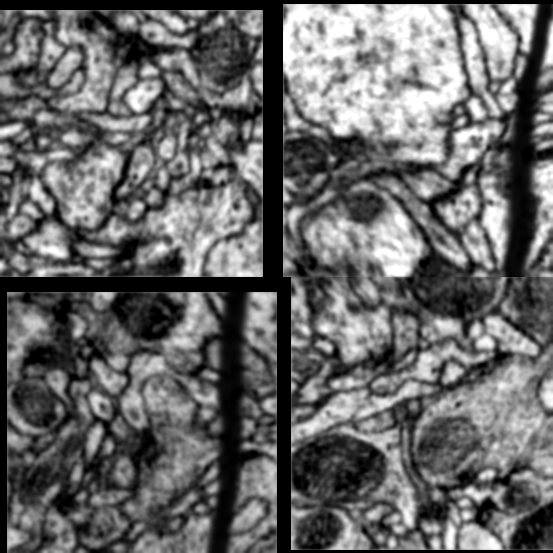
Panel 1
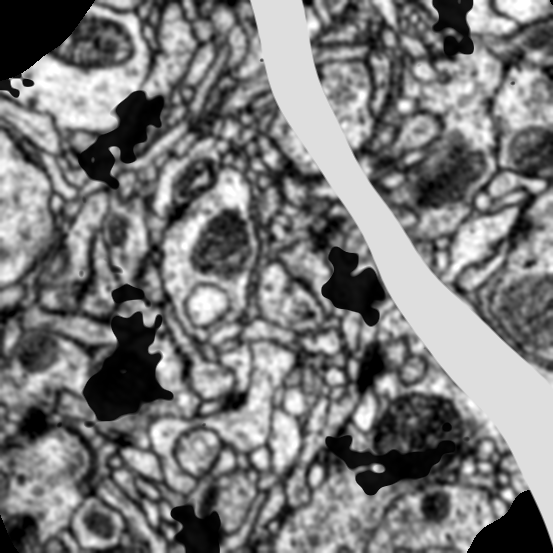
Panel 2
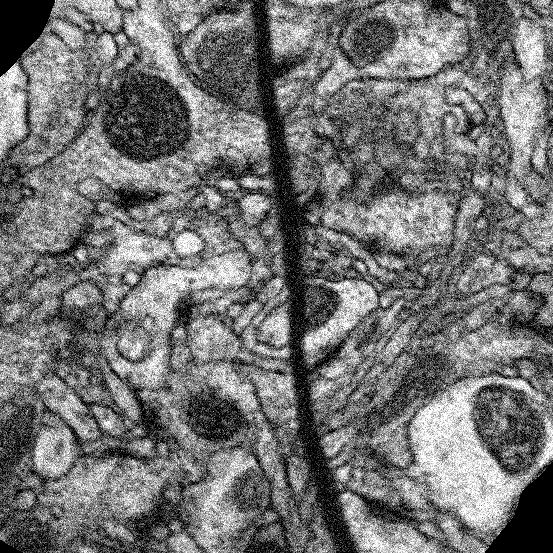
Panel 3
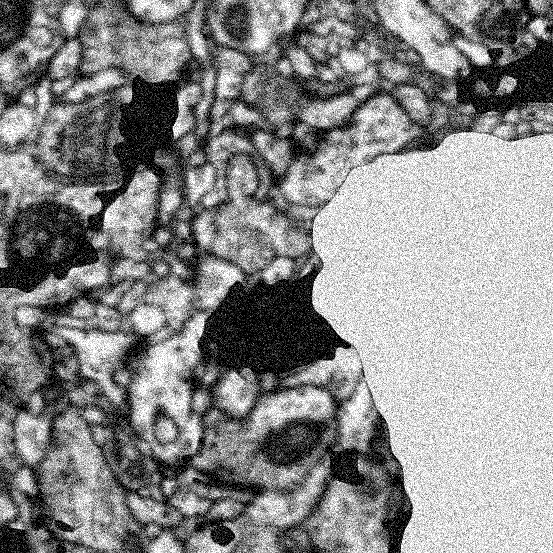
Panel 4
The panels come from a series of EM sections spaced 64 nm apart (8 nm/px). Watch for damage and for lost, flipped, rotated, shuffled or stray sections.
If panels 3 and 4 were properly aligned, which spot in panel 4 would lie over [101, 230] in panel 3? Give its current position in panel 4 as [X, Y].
[61, 342]

